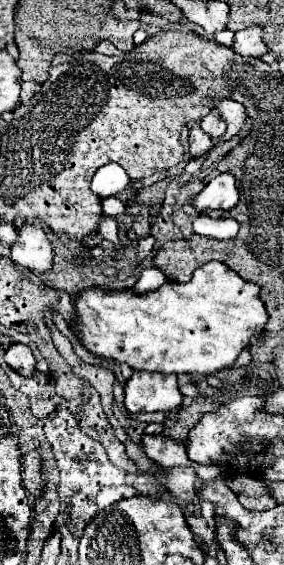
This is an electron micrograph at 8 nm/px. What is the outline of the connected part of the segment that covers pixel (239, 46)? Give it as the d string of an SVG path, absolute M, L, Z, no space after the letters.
M256 26L236 32L232 48L242 56L254 56L254 58L260 58L262 54L268 52L266 44L262 42L262 28L256 28Z

